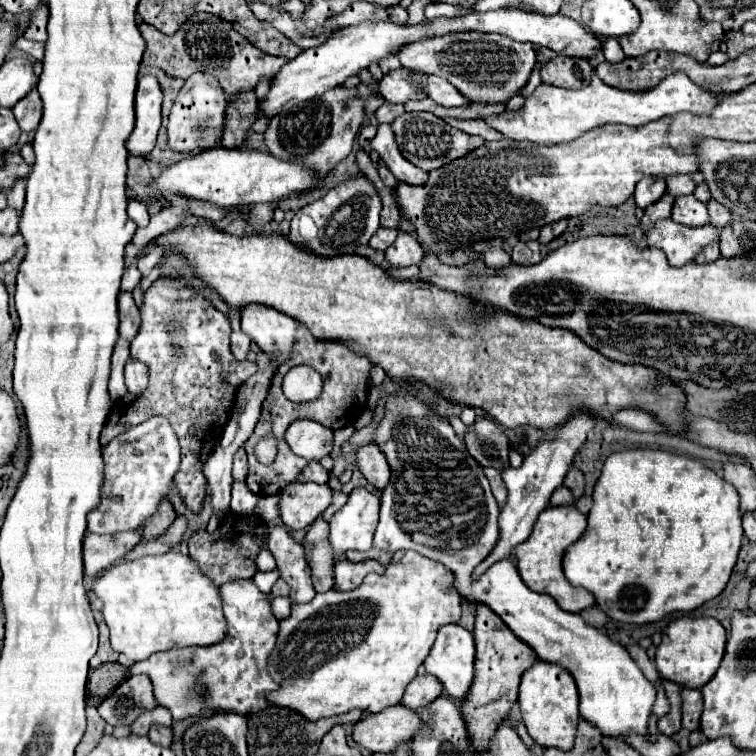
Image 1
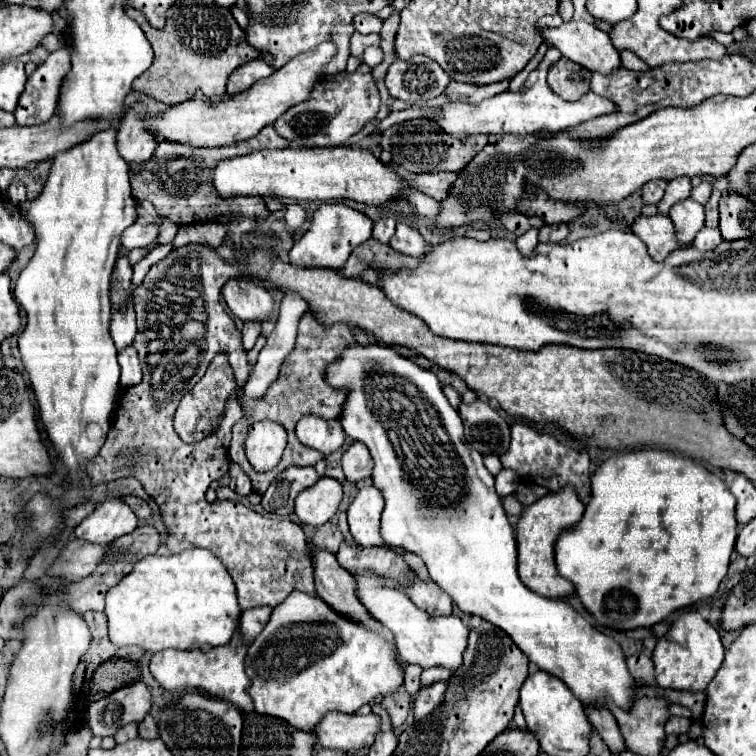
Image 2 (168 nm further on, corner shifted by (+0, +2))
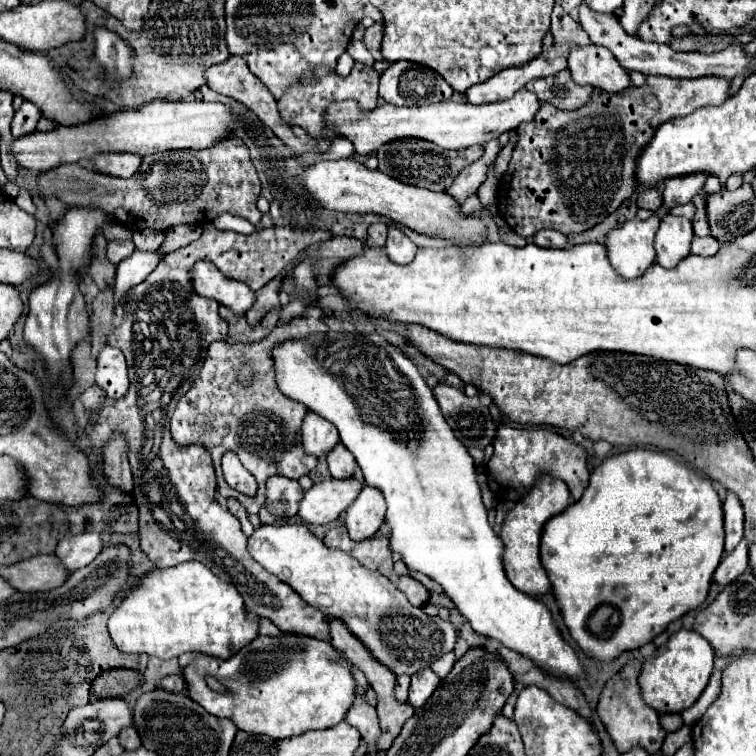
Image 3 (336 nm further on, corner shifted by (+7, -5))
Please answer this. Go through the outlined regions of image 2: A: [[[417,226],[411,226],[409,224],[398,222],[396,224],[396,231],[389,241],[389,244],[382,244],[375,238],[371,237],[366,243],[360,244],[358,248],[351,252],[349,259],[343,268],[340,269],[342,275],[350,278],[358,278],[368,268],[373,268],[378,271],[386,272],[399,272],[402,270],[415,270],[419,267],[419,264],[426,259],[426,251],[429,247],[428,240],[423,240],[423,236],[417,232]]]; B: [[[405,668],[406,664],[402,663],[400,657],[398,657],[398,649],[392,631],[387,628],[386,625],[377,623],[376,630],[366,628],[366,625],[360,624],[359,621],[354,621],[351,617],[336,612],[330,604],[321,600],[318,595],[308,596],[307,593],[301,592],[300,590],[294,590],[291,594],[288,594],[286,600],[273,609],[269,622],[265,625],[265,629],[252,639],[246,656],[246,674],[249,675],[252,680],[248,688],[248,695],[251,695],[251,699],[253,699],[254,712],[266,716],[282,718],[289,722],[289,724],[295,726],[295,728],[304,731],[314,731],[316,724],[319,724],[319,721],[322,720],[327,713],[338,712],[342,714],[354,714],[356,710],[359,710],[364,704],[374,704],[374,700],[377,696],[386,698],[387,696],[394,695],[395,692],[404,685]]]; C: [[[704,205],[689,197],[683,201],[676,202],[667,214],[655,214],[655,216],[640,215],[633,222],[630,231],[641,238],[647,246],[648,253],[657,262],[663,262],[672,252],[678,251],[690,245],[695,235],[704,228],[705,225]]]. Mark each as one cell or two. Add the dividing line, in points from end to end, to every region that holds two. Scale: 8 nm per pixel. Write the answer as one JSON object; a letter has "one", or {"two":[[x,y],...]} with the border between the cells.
{"A":{"two":[[387,245],[407,256],[420,257],[425,255]]},"B":"one","C":{"two":[[668,214],[677,238],[682,243],[688,244]]}}

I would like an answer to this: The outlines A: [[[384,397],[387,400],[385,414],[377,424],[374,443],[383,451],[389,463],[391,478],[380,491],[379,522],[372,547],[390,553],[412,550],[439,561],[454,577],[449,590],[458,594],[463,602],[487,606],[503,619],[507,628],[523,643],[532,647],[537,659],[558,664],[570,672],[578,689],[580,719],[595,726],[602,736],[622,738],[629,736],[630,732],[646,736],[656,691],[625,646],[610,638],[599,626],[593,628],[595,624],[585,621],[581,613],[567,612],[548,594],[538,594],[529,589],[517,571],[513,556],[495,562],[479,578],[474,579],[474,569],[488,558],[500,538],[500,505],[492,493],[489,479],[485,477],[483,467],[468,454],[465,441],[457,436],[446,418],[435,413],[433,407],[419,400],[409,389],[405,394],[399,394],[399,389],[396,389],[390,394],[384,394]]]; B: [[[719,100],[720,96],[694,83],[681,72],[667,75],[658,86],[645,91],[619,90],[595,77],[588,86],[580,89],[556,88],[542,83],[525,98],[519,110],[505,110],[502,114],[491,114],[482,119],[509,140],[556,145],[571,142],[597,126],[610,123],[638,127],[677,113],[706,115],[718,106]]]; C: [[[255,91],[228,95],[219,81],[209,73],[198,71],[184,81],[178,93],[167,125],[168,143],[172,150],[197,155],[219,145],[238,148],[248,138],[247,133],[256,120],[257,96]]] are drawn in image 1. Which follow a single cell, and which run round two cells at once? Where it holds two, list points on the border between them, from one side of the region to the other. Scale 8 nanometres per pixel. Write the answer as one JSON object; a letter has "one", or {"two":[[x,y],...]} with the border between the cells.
{"A":"one","B":"one","C":{"two":[[228,95],[224,120],[220,144]]}}

